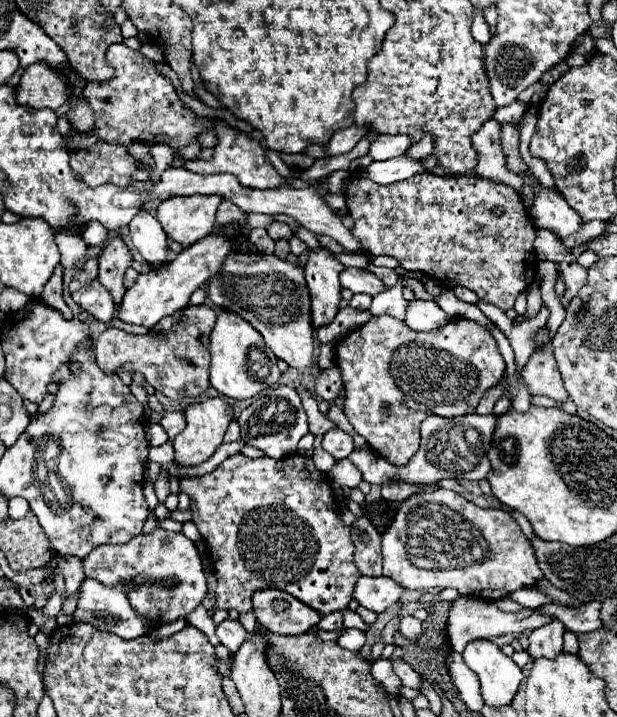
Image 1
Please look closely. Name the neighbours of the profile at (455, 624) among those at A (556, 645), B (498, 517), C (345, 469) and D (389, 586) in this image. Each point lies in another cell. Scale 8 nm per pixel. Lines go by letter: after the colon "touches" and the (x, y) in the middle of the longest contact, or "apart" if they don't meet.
A: touches (542, 625)
B: touches (478, 597)
C: apart
D: apart

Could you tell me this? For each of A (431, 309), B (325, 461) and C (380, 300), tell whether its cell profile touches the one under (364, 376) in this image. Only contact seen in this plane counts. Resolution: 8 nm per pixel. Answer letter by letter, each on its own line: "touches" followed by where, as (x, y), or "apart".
A: touches (424, 330)
B: apart
C: touches (388, 315)

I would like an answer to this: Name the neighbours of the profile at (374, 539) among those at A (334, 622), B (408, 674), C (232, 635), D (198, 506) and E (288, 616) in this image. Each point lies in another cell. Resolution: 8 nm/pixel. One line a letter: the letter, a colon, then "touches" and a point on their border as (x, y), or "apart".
A: apart
B: apart
C: apart
D: touches (353, 552)
E: apart

